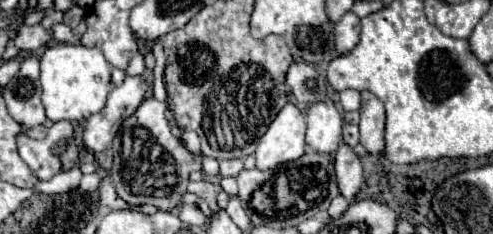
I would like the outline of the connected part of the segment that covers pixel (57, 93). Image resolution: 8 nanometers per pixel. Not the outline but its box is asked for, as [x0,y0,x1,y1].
[41,43,111,121]

